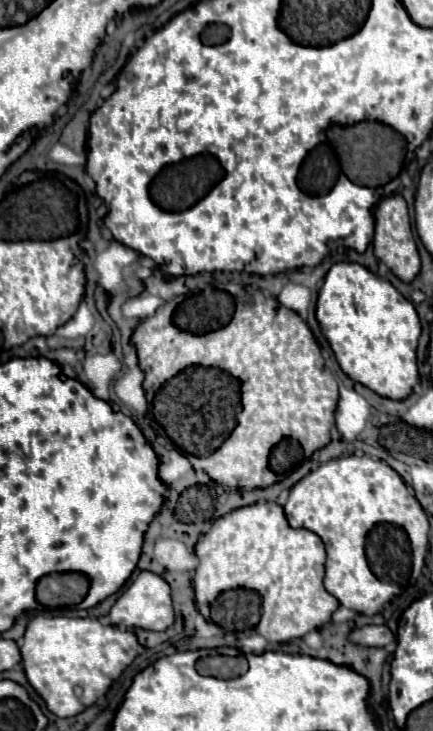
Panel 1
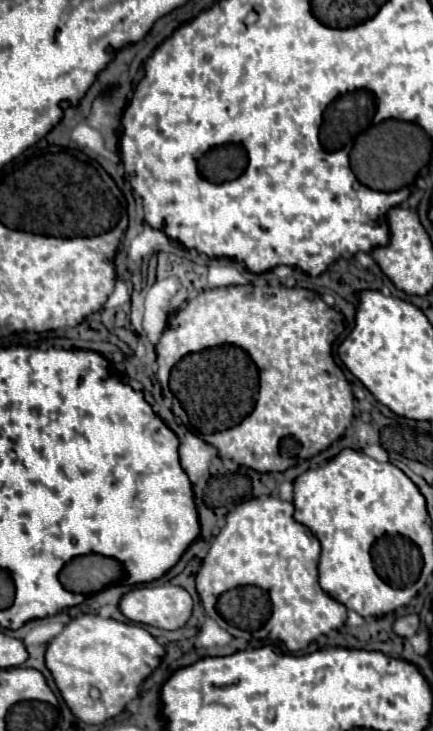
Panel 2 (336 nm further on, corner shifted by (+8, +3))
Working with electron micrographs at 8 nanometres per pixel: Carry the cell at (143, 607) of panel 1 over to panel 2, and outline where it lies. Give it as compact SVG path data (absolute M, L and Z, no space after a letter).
M171 583L135 587L127 591L119 601L119 609L129 621L159 627L159 629L181 629L191 615L191 607L193 607L191 595L183 587L177 587Z

